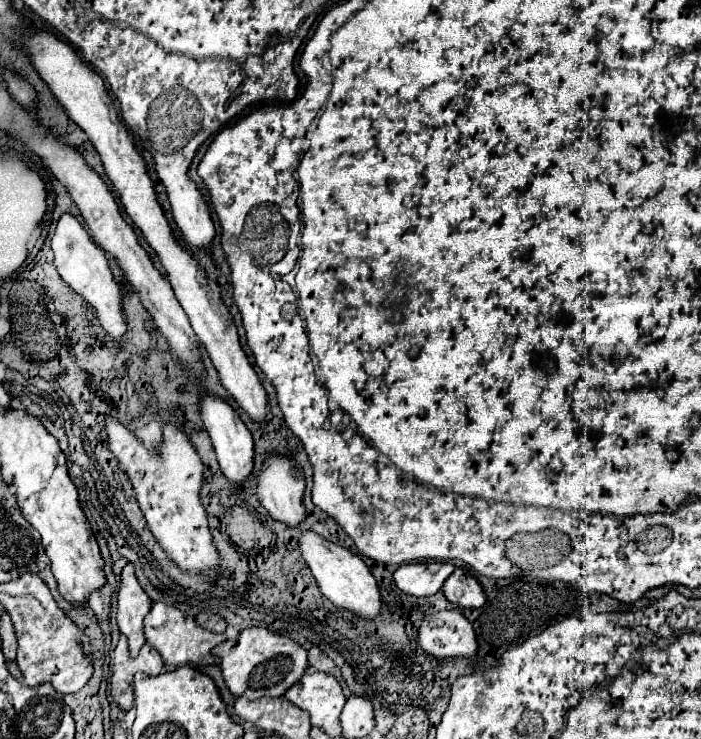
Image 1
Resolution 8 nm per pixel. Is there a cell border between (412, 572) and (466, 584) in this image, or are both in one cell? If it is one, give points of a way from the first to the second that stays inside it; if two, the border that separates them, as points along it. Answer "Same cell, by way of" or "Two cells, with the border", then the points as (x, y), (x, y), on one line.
Two cells, with the border (442, 590), (445, 581), (451, 576), (451, 573), (453, 573), (453, 571), (455, 571), (456, 568)

